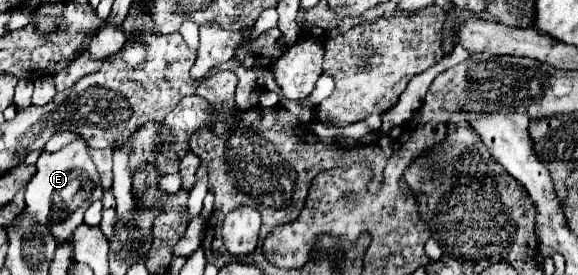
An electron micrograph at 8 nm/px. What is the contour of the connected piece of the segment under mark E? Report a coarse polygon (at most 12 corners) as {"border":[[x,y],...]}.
{"border":[[84,140],[44,150],[26,218],[70,242],[102,200]]}

